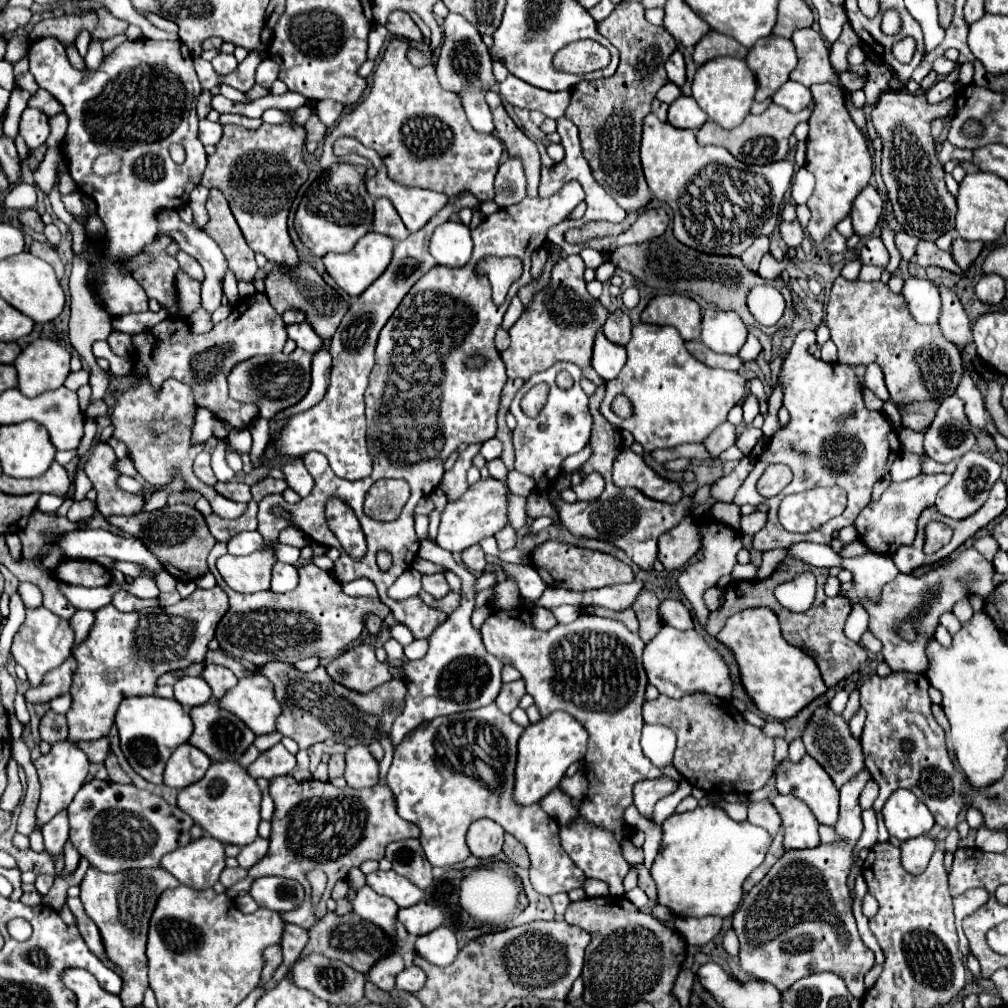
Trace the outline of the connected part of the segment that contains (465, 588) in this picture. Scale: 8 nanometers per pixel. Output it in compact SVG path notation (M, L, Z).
M422 540L420 544L420 558L426 558L430 562L436 562L444 566L446 570L454 572L462 580L462 596L460 596L460 606L456 612L448 616L432 636L428 636L428 652L422 660L416 662L402 662L400 668L400 680L406 684L406 700L404 700L404 710L402 714L394 720L392 730L390 730L390 740L392 748L396 748L406 736L416 732L422 724L432 722L432 718L438 716L450 716L464 712L464 710L476 710L482 706L488 706L496 700L500 688L502 688L502 662L496 660L492 654L486 652L480 632L472 626L470 616L474 610L474 600L476 600L476 576L462 564L458 564L452 554L438 544L430 540Z

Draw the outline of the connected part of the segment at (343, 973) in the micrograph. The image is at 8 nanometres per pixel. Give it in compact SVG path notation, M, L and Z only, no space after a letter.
M312 954L312 956L304 956L304 958L296 960L292 964L290 976L298 988L310 990L314 996L318 996L330 1004L336 1004L336 1006L340 1006L340 1004L352 1006L364 996L364 984L366 984L364 974L356 972L348 964L344 964L342 960L332 960L332 958L326 958L320 954Z

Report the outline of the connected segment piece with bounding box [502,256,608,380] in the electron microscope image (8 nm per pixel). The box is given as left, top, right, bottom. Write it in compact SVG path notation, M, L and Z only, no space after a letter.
M580 256L562 258L554 270L548 286L536 294L532 306L510 328L510 346L502 352L508 378L528 380L536 372L548 370L554 362L566 360L580 368L590 366L592 344L596 330L606 322L608 310L588 296L584 284L584 262Z

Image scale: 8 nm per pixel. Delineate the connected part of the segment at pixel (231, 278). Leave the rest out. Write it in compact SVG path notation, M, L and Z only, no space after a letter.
M228 269L224 278L223 291L230 305L235 305L241 300L237 284L234 274Z

